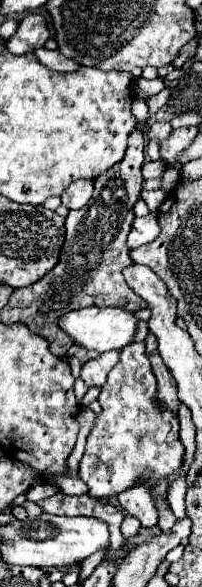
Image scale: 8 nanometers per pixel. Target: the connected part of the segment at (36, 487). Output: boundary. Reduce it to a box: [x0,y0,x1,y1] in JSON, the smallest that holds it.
[27,481,59,503]

